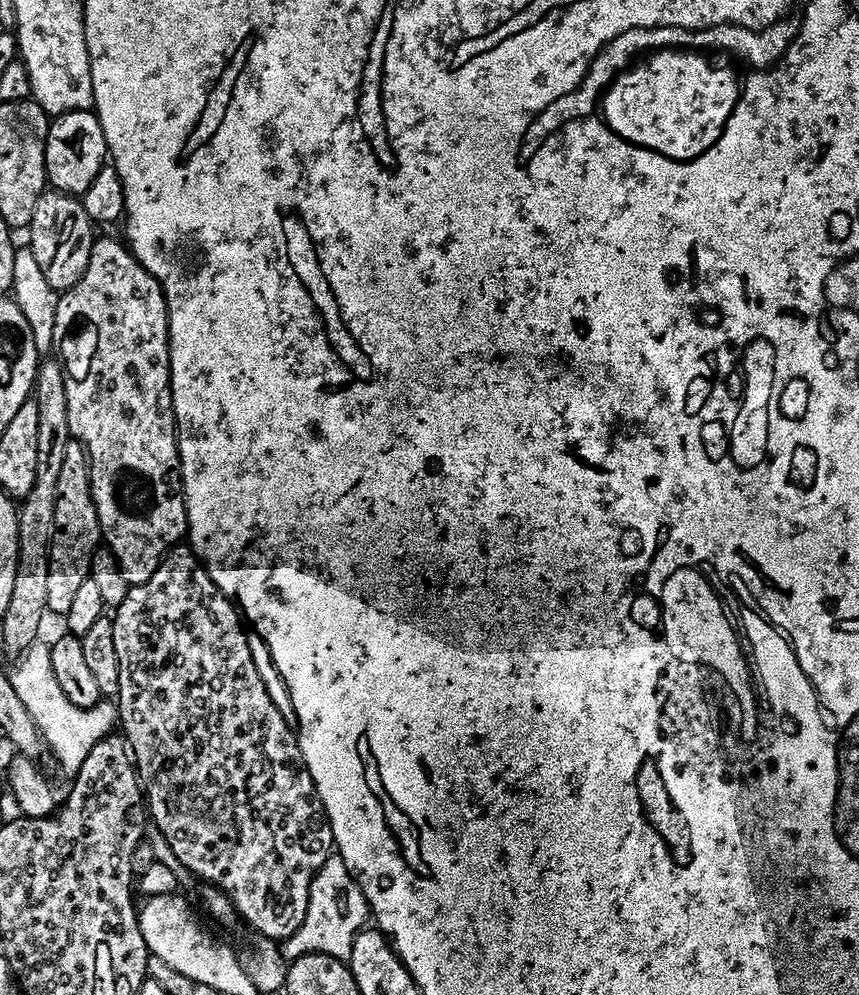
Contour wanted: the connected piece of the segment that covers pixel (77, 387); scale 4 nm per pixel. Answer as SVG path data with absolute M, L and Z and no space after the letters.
M112 236L93 239L90 250L90 262L86 262L86 274L78 278L73 288L68 289L56 301L54 314L54 330L52 343L55 355L64 367L66 378L66 422L70 426L70 437L82 442L88 455L90 466L90 490L94 498L94 506L98 510L98 522L103 543L118 558L118 566L122 574L126 574L129 585L145 584L158 570L161 560L168 549L181 543L188 530L188 511L184 505L184 494L180 483L180 455L176 441L176 415L172 405L172 371L168 361L168 307L164 301L164 292L160 283L149 274L138 262L131 248L123 239L115 240Z

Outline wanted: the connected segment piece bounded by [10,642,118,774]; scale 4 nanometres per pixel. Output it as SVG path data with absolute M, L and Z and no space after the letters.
M37 642L19 657L16 669L11 669L10 675L14 690L18 690L18 698L26 702L26 710L40 727L40 736L45 745L56 755L60 768L68 774L75 774L86 762L86 754L102 737L113 731L118 720L118 709L111 699L101 699L94 712L91 708L79 708L62 694L62 686L58 686L58 678L54 678L54 670L50 666L49 645Z

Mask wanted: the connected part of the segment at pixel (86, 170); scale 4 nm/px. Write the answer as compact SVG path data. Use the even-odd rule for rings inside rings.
M74 110L51 117L44 139L44 169L48 175L47 183L55 191L77 198L83 197L86 186L94 182L94 177L98 170L102 170L107 156L106 134L102 134L102 126L95 111Z

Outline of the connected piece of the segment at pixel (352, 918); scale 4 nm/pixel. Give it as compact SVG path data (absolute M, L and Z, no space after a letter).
M338 854L330 855L326 862L322 862L322 866L310 882L306 918L302 918L302 926L298 926L293 936L287 936L282 941L279 945L280 953L288 962L311 952L330 954L347 962L352 953L354 938L360 933L361 928L365 927L369 916L366 898L354 882L350 870L346 870L346 862L342 862Z

